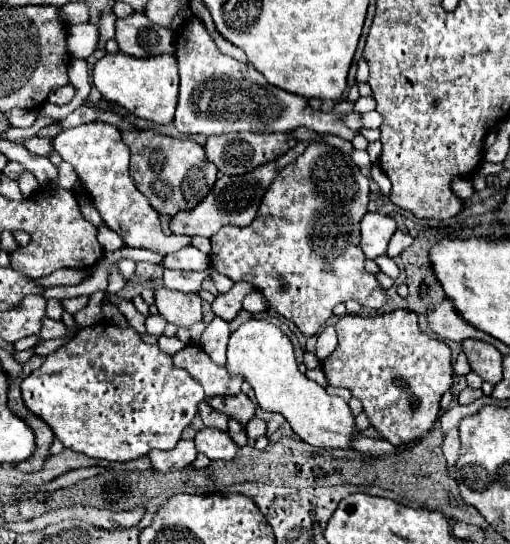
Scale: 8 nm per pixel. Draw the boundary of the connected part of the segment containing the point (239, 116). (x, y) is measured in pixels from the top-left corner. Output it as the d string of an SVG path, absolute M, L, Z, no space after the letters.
M199 18L187 20L175 30L179 46L179 104L175 112L175 128L187 136L191 134L235 134L235 132L291 132L305 126L317 134L335 134L345 140L353 140L359 132L349 130L339 116L353 112L353 102L341 100L333 112L315 112L303 96L285 92L271 86L263 74L251 68L247 62L239 62L217 50L215 42L207 34Z

